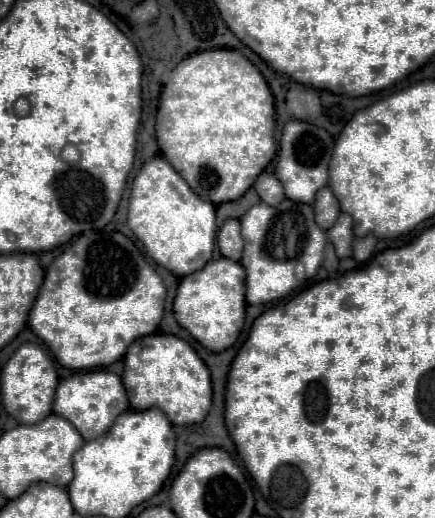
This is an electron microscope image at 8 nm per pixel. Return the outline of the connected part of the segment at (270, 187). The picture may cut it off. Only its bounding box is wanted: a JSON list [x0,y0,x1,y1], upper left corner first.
[254,172,284,206]

